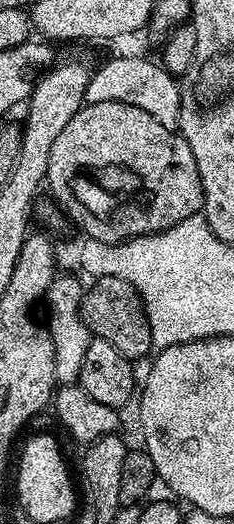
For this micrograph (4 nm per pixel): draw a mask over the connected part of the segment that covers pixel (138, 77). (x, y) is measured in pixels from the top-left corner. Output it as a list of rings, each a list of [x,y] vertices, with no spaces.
[[[113,58],[94,69],[89,76],[85,100],[88,104],[103,104],[104,102],[122,102],[135,108],[143,108],[163,128],[177,130],[177,121],[181,111],[181,86],[174,75],[165,71],[160,61],[148,62],[145,58]]]

